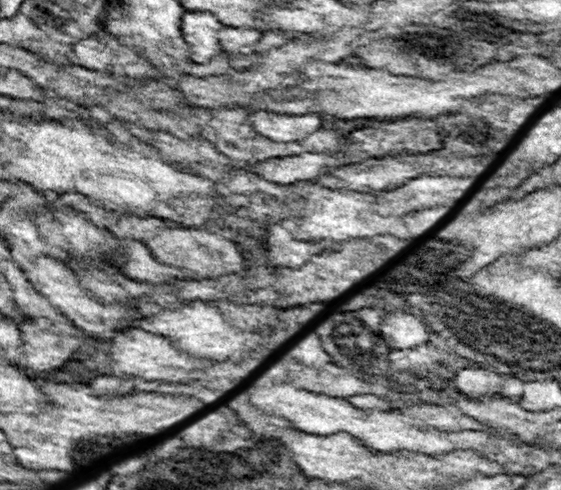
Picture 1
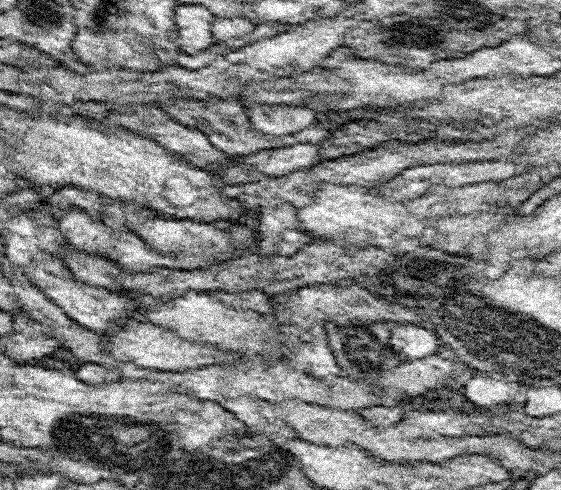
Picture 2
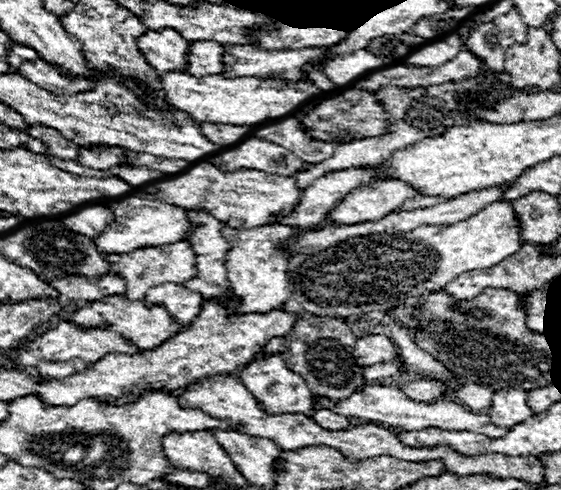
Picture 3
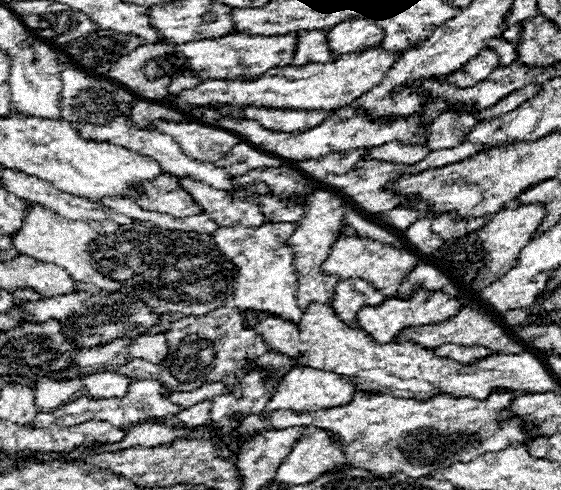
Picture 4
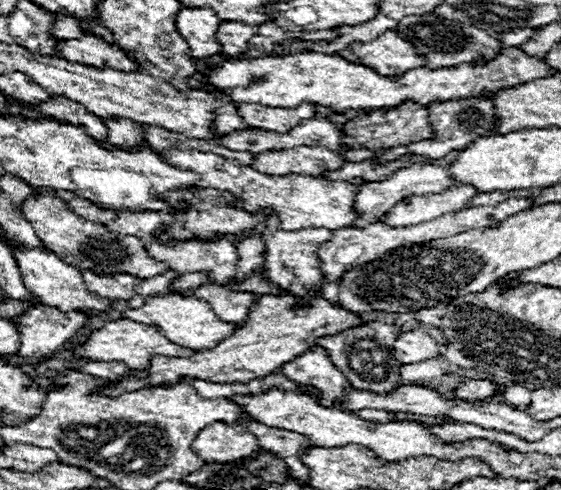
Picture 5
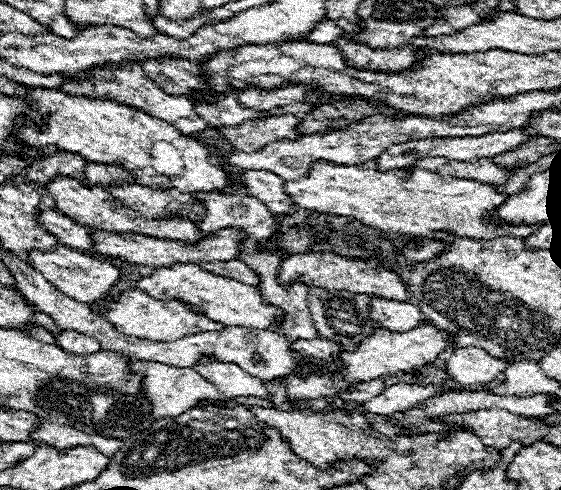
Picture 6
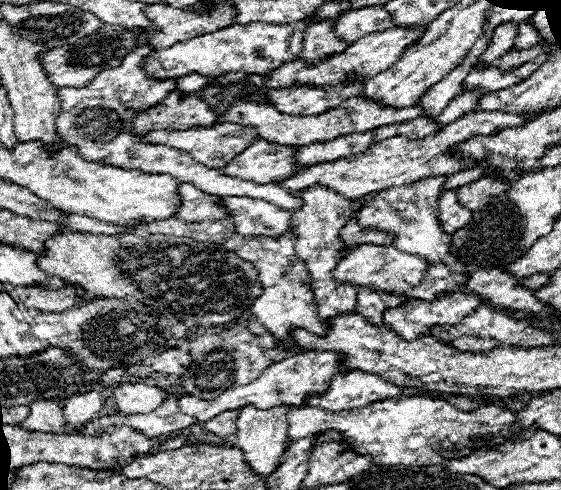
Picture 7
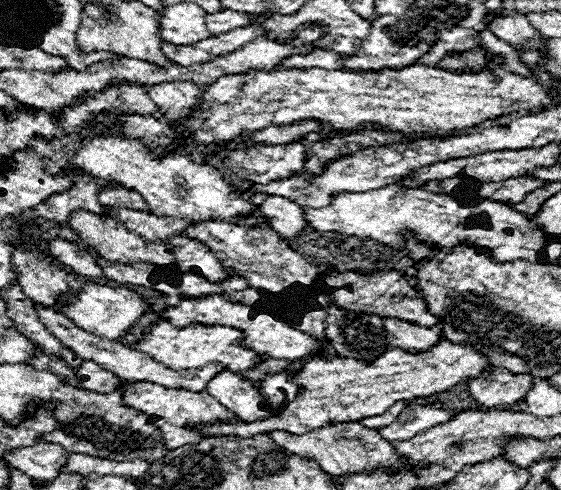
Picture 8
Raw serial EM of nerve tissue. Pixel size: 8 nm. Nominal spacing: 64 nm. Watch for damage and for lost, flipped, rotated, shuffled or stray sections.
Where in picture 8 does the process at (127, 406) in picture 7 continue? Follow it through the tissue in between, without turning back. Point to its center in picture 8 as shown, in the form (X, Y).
(501, 388)

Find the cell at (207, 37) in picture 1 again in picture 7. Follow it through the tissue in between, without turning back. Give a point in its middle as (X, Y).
(357, 23)

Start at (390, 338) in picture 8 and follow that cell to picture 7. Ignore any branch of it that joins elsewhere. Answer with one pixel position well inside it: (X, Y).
(175, 362)

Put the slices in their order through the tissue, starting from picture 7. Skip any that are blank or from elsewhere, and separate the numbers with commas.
7, 4, 3, 5, 1, 2, 6, 8

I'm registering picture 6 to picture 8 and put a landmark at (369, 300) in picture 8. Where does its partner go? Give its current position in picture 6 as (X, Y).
(352, 274)

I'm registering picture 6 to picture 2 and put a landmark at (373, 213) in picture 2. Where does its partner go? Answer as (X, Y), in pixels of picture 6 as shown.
(358, 187)

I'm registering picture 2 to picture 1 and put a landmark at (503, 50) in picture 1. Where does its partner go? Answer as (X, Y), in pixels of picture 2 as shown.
(492, 36)

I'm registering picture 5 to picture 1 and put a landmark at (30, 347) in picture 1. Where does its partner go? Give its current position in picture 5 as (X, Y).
(22, 337)

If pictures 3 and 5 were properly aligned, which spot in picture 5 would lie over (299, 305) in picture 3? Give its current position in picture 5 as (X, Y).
(342, 308)

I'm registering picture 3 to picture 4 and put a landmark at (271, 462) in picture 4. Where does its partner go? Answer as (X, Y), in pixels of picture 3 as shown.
(254, 470)

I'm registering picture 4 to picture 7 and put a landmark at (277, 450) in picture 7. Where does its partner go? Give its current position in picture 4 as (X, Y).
(248, 448)

